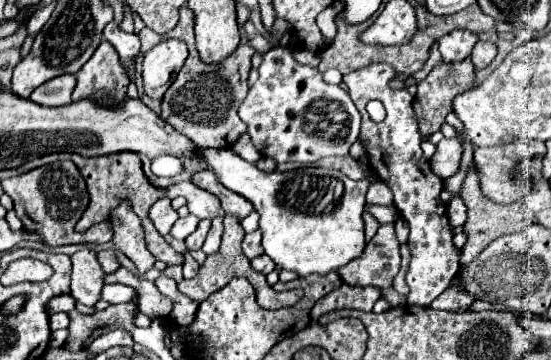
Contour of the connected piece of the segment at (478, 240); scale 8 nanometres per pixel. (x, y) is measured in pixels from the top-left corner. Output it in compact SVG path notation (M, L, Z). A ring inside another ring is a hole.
M470 168L470 172L468 172L460 196L462 196L464 204L468 206L468 220L466 220L466 228L464 228L466 234L468 234L468 242L466 242L464 248L462 248L460 264L472 262L494 238L498 238L498 236L502 236L502 234L518 232L518 230L522 230L524 226L528 226L528 222L534 222L534 212L530 212L530 208L524 206L522 202L514 202L514 204L510 204L510 206L502 206L502 204L496 204L496 202L484 198L484 196L480 194L478 176L476 176L476 170L474 170L474 168Z

